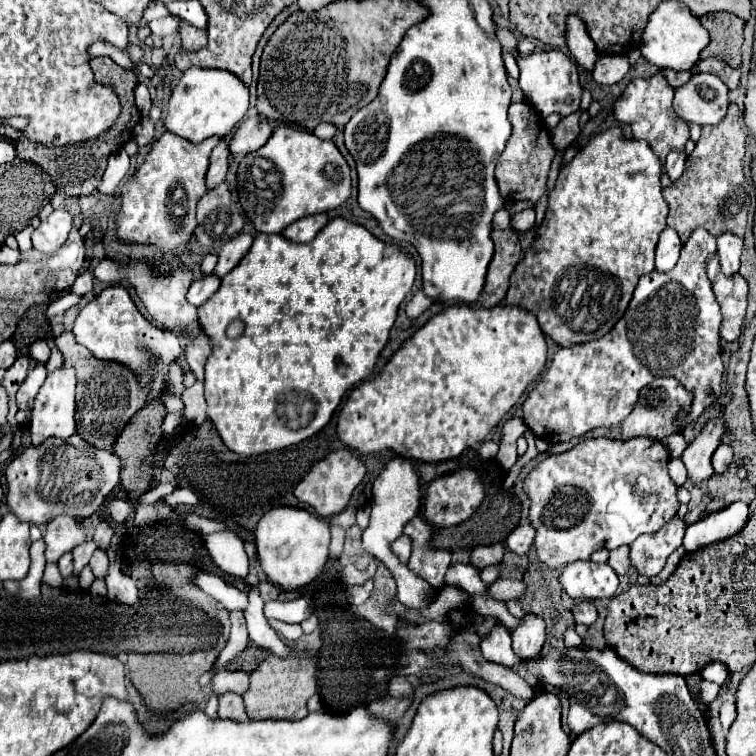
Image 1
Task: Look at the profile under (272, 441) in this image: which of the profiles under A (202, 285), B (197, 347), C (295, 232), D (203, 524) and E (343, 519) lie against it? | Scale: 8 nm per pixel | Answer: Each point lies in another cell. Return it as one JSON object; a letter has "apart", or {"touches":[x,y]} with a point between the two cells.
{"A":{"touches":[212,295]},"B":{"touches":[208,353]},"C":{"touches":[304,242]},"D":"apart","E":"apart"}

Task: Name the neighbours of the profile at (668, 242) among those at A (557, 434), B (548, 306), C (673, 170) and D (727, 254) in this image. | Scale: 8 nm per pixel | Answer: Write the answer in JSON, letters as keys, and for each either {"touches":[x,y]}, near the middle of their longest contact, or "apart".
{"A":{"touches":[675,262]},"B":{"touches":[656,245]},"C":"apart","D":"apart"}

